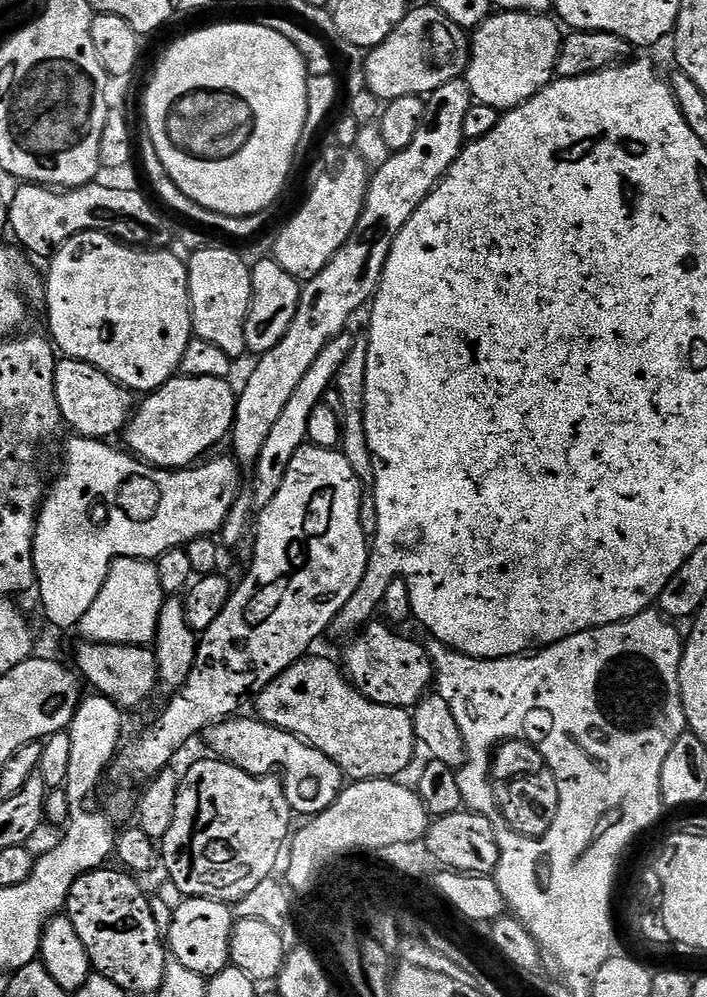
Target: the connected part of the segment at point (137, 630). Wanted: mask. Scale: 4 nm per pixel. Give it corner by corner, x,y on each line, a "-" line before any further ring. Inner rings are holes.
119,558
112,563
106,582
94,598
94,606
86,610
86,618
78,625
85,641
94,644
135,644
148,646
156,639
156,627
166,597
158,580
155,563
134,558

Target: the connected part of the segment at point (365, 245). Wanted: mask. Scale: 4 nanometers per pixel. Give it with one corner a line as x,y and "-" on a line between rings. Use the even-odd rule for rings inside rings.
467,79
451,80
446,82
446,86
438,86
438,90
434,90
432,95
427,97
424,121
422,126
418,126
418,134
414,134
414,142
410,142
410,146
406,146
406,150
391,153
387,157
389,160
377,172
375,169
371,173
364,209
358,218
358,226
354,226
352,237
342,246
342,250
338,250
338,254
334,254
332,261
313,280
307,281
301,287
298,310
294,314
294,322
290,326
290,330
282,338
282,342
278,342
278,346
274,346
274,350
263,353
257,359
260,361
253,366
252,373
249,374
248,381
244,384
244,389
242,387
239,389
236,397
236,417
232,423
230,441
232,440
233,448
231,451
241,465
255,465
262,454
262,446
266,446
266,438
270,435
270,429
273,428
274,422
278,422
278,418
282,418
282,410
286,410
286,402
290,402
290,394
294,394
294,390
298,390
298,382
302,382
302,378
306,378
306,370
310,370
310,366
314,366
318,354
322,354
326,345
347,329
344,327
351,322
352,315
364,303
365,307
375,297
394,238
398,238
402,226
406,226
406,222
410,222
414,210
418,210
418,206
422,206
425,198
436,189
437,184
450,170
450,166
454,166
454,162
460,156
466,143
463,123
466,122
466,112
470,110
473,103
472,91

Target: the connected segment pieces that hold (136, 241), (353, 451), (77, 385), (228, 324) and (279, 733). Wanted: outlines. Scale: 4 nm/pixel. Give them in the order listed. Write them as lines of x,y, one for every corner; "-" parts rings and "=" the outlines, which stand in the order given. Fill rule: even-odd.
93,182
81,188
67,190
57,190
42,184
21,183
20,189
8,200
8,226
11,235
13,237
16,235
15,243
33,257
45,256
45,258
55,256
62,245
70,242
70,238
83,232
105,232
116,240
129,246
139,246
144,250
164,250
171,245
168,243
172,240
172,228
168,225
167,218
159,216
142,193
135,192
132,188
111,188
108,184
100,183
=
364,338
353,339
352,349
342,364
334,381
334,390
342,394
342,451
346,462
354,466
354,474
358,474
361,485
365,491
362,498
362,526
365,530
375,530
378,526
378,514
376,513
376,499
371,489
376,487
374,478
374,462
372,451
366,438
366,358
368,357
368,342
=
60,358
56,361
54,394
58,402
61,421
73,429
75,435
88,436
92,440
107,441
108,436
119,437
128,426
134,411
133,393
116,380
111,380
102,370
81,360
=
200,248
192,257
187,257
188,289
192,307
192,330
195,339
205,340
218,346
222,354
239,358
248,352
246,342
246,318
252,301
252,269
232,248
=
251,715
243,716
221,720
219,724
213,724
207,729
206,737
208,736
208,744
212,747
213,757
249,772
251,776
278,774
293,813
300,815
301,812
304,818
326,811
339,798
341,788
345,787
346,777
330,758
326,758
326,754
322,754
322,750
264,720

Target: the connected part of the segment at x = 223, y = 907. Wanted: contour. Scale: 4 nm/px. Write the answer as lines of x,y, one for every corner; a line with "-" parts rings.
190,896
175,905
172,922
166,928
166,944
175,963
194,970
205,978
211,978
229,967
230,942
234,927
234,915
227,903
211,896

